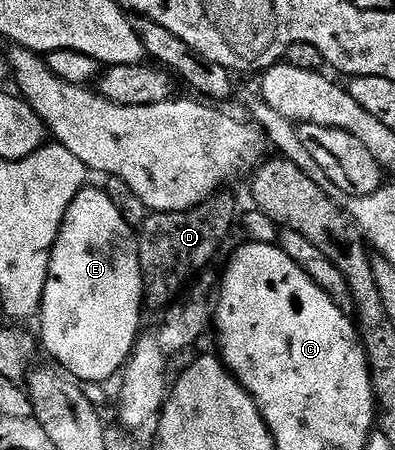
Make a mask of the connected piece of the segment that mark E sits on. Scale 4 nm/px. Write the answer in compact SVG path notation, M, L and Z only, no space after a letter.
M106 188L80 189L59 224L59 233L55 236L55 245L51 248L51 258L47 264L47 282L38 311L38 316L43 317L39 325L43 332L42 348L44 345L48 355L56 361L54 364L70 374L76 382L107 381L127 364L127 358L131 356L141 332L139 316L143 309L143 276L132 226L127 225L121 211L113 207L113 199L109 199Z

